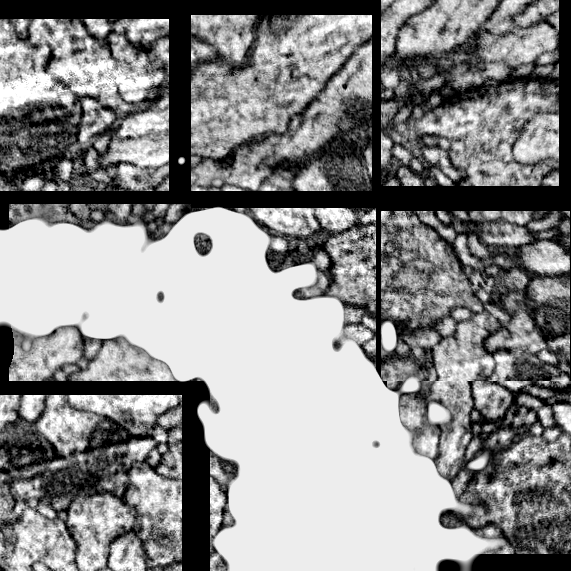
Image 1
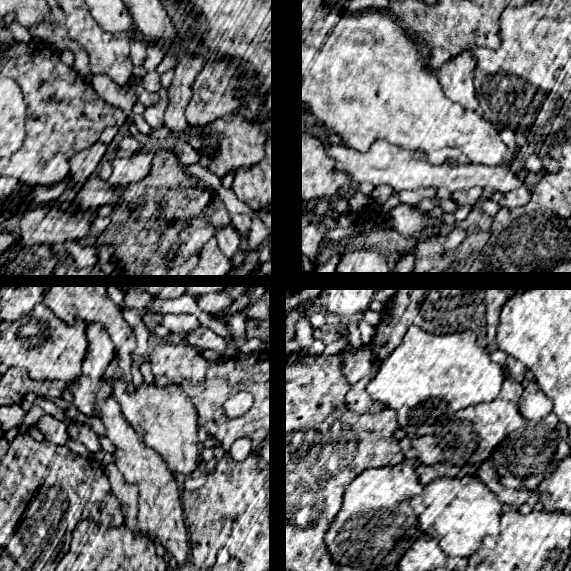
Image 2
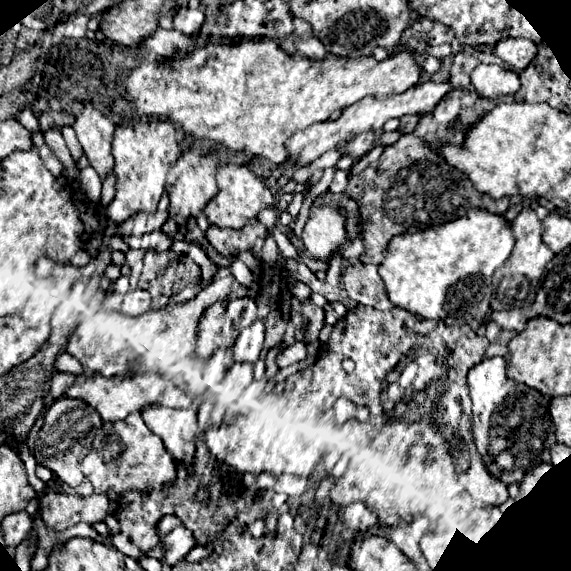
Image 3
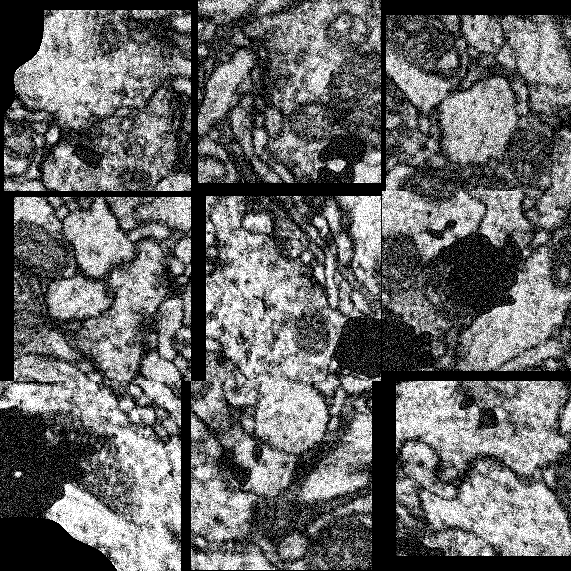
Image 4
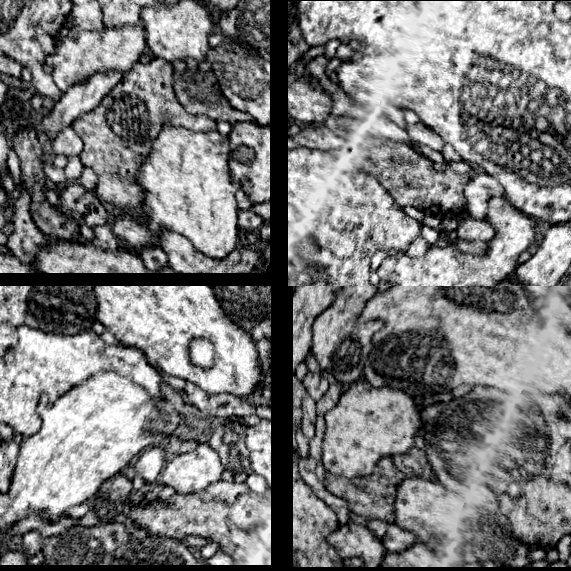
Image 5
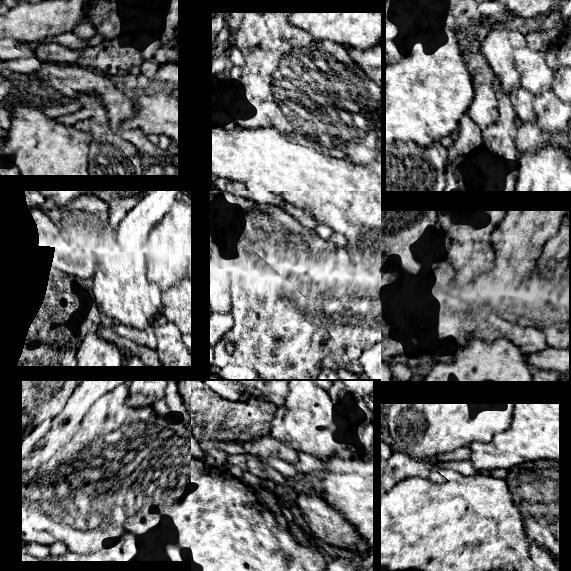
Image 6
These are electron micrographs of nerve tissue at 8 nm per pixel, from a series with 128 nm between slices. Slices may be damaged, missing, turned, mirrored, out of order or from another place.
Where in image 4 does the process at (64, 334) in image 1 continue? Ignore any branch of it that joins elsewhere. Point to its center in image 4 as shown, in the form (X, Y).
(526, 310)

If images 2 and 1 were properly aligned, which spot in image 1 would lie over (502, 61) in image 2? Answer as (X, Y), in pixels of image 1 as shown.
(53, 86)

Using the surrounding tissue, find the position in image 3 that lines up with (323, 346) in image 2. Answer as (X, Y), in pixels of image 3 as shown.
(345, 295)

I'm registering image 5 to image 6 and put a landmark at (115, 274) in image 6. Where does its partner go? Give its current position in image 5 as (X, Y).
(194, 36)

